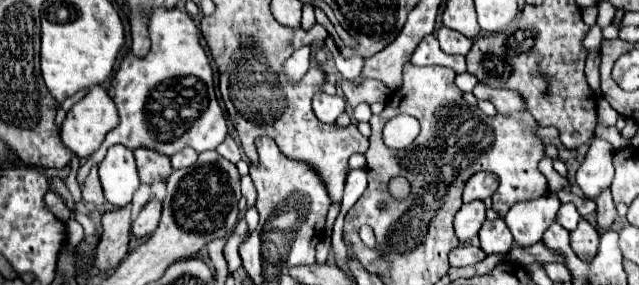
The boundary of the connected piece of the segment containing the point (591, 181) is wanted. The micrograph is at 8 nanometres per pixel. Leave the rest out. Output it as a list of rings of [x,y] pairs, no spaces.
[[[593,138],[591,148],[577,170],[577,184],[585,198],[595,200],[613,182],[613,146],[607,140]]]

